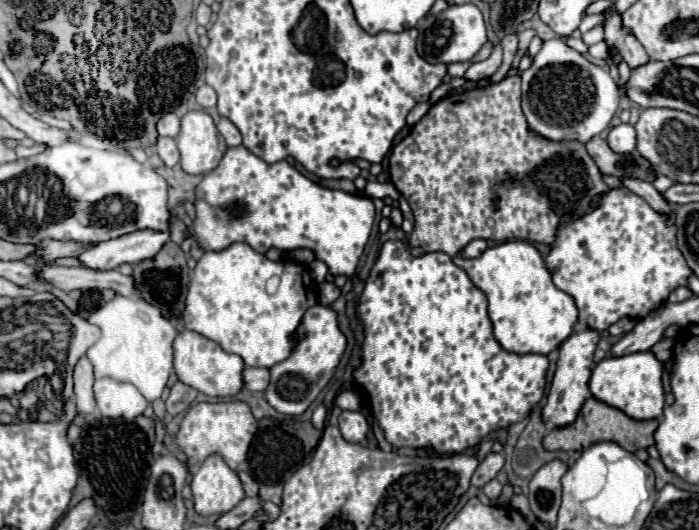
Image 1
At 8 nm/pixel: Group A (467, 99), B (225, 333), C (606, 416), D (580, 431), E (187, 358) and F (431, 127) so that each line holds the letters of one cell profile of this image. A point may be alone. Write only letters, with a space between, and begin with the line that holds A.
A F
B
C D
E

